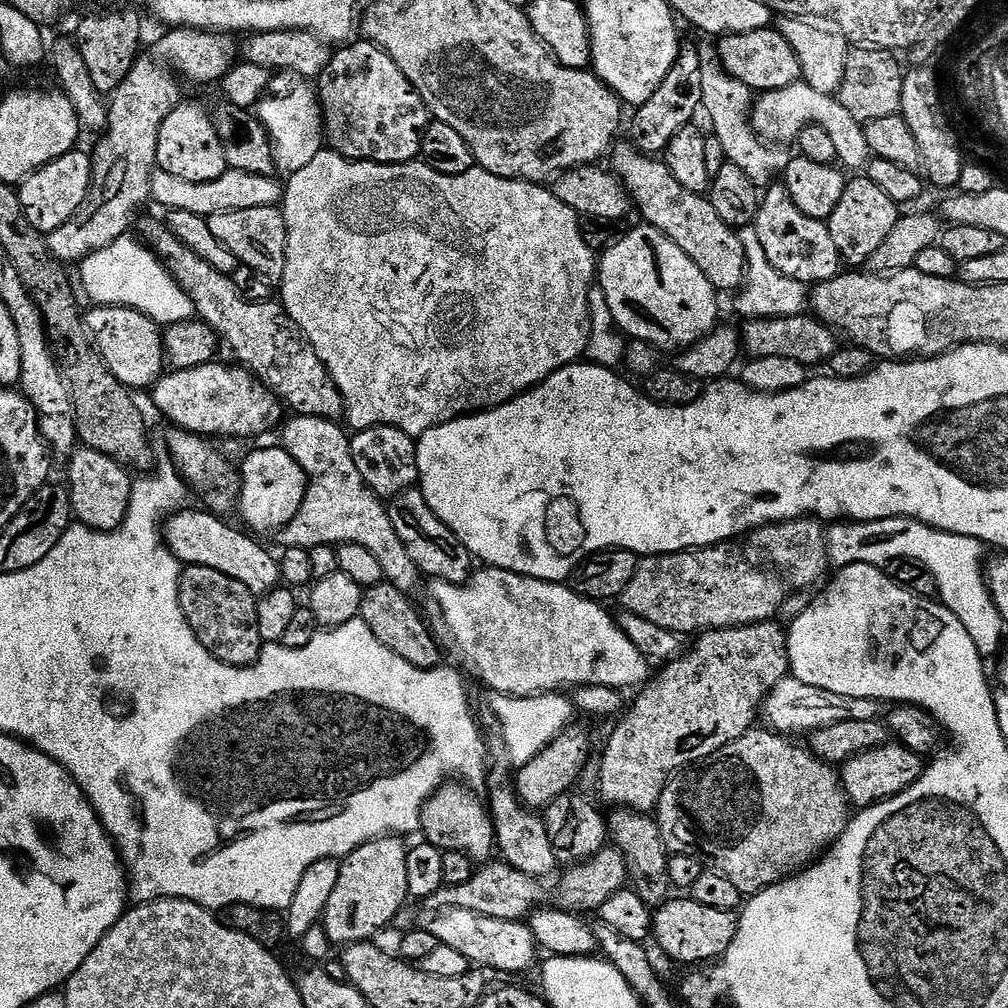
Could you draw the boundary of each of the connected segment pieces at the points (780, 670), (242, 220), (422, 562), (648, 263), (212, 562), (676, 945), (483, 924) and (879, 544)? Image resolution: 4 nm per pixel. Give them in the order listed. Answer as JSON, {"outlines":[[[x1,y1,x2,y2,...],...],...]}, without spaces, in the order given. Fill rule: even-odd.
{"outlines":[[[765,622,763,624,750,624,741,628,714,628,706,632,699,633,691,641,690,647,681,652,675,660,669,660,663,665,660,673,653,675,648,683,643,685,635,693,636,701,631,701,630,707,615,721,616,729,608,736,608,745,604,748,604,757,600,760,600,796,606,803,612,804,613,809,633,808,635,812,652,814,656,811,656,803,662,798,662,790,668,785,668,781,680,771,687,768,690,764,695,764,697,760,704,760,712,756,722,746,742,738,757,723,758,713,761,711,765,698,772,693,772,688,778,686,785,676,789,675,788,667,788,638,783,627,779,628,776,622]],[[254,206,250,210,230,210,219,212,207,217,210,231,234,254,237,265,245,264,250,270,258,270,269,282,279,282,284,279,286,266,286,218,283,211,276,206]],[[419,487,408,488,401,496,395,497,394,503,388,508,390,522,394,522,394,530,398,530,398,538,402,538,402,546,410,558,420,567,421,573,432,580,445,580,451,584,465,584,474,571,474,557,466,550,466,546,432,513,426,502,424,493]],[[643,226,625,231,624,235,603,249,598,260,598,287,606,294,606,303,610,305,610,314,625,337,650,342,655,348,667,350,689,348,694,342,708,335,718,323,716,317,715,286,702,274,702,270,683,250,666,234,651,226]],[[181,510,167,517,162,528,165,544,181,565,218,570,225,581,235,582,243,587,245,593,252,595,253,592,253,597,256,598,266,596,275,588,281,587,280,561,256,541,259,539,255,535,247,531,239,532,234,525,224,521,227,519,207,510,188,511]],[[669,898,655,909,652,918,652,936,656,944,672,960,680,964,704,966,707,960,723,957,736,937,738,916,736,912,714,910,714,906,702,906,702,902,691,898,676,900]],[[445,908,437,911,426,921,426,927,440,944,453,947,467,958,469,965,492,968,498,974,504,972,524,972,536,960,538,945,527,923,518,920,499,920,489,916,479,916,470,910]],[[907,516,889,520,861,520,836,522,827,529,828,558,833,569,851,564,886,566,894,558,918,558,934,574,942,593,942,602,962,622,966,634,978,646,978,654,991,658,1000,648,1005,621,1000,619,998,606,994,606,986,579,986,551,981,541,973,536,959,536,932,528]]]}

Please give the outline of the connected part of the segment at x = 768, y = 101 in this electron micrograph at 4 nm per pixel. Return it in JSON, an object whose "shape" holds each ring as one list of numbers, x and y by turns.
{"shape":[[801,82,782,86,782,90,765,92,753,103,750,117,752,127,760,137,780,146,791,145,791,140,792,143,799,141,800,132,806,126,811,124,822,126,822,130,830,134,834,147,838,150,837,161,845,169,864,170,868,167,870,151,866,142,864,125,854,118,854,114,850,114,850,110,846,110,846,106,842,106,839,98,818,94,814,86]]}

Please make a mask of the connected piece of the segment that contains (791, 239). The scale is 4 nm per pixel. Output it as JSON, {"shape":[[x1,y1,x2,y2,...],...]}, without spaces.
{"shape":[[773,183,761,195,755,227,766,258,771,266,786,278,796,279,807,286,815,286,840,275,842,261,838,246,834,246,834,238,830,238,827,223,802,214,802,210,794,206,794,198,790,198,783,183]]}

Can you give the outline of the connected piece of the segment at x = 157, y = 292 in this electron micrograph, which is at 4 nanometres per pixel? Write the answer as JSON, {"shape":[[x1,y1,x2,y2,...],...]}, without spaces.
{"shape":[[130,234,123,236,80,262,83,293,85,290,95,305,136,309,161,326,193,319,195,306,185,290,155,253,139,239,133,238]]}

